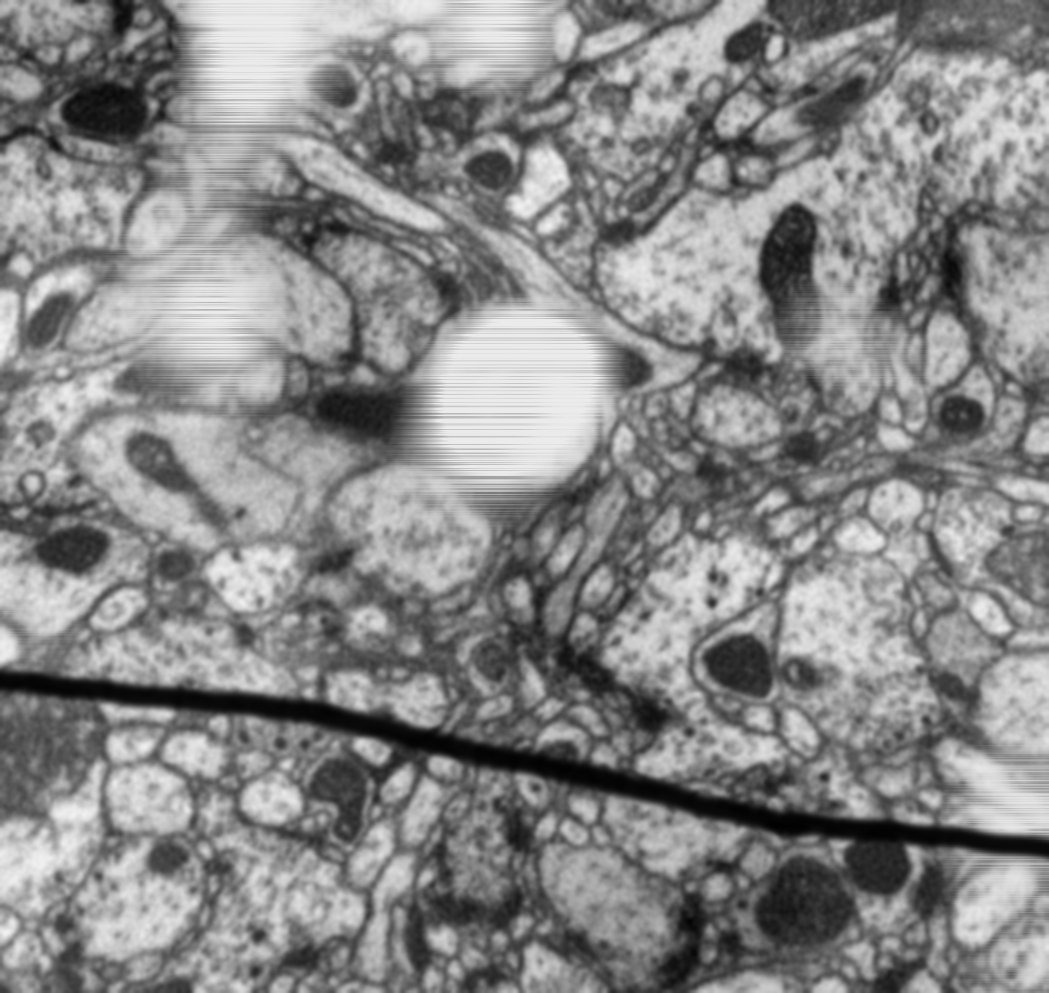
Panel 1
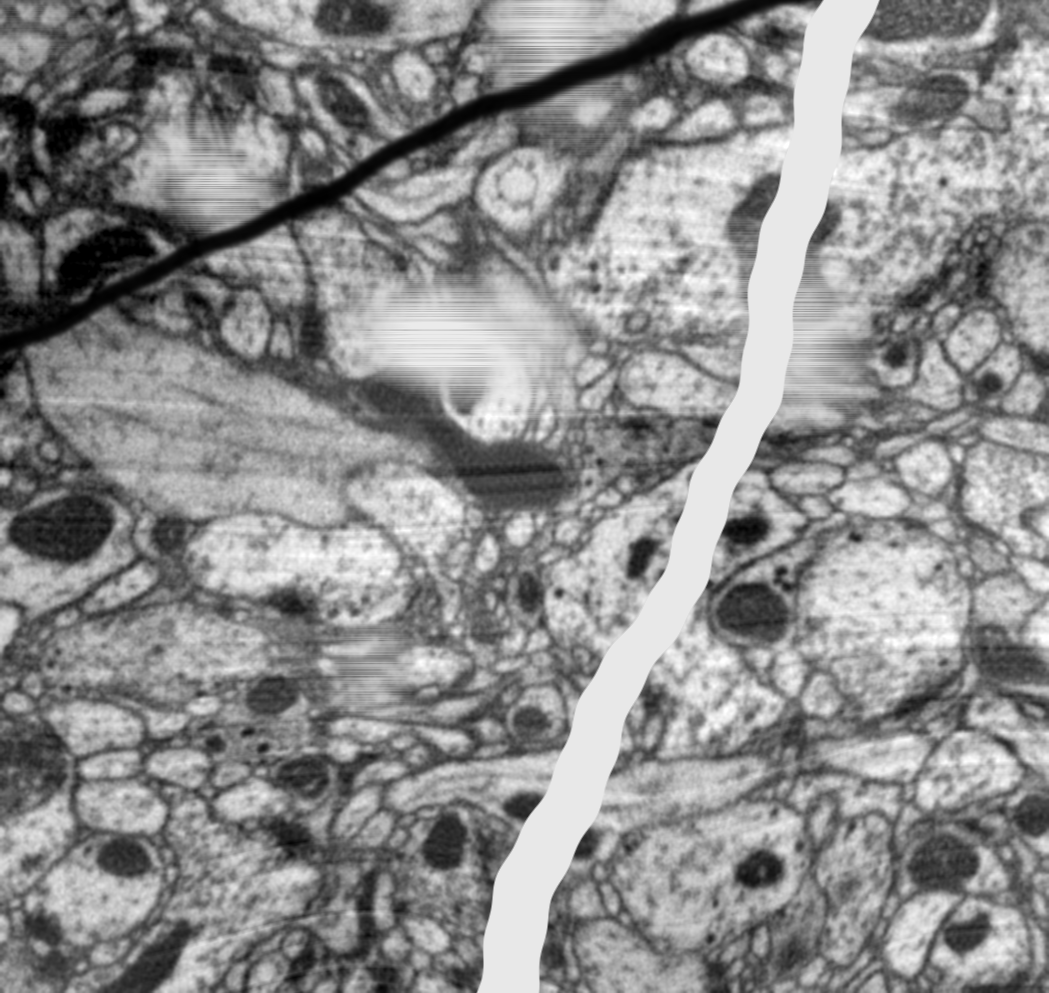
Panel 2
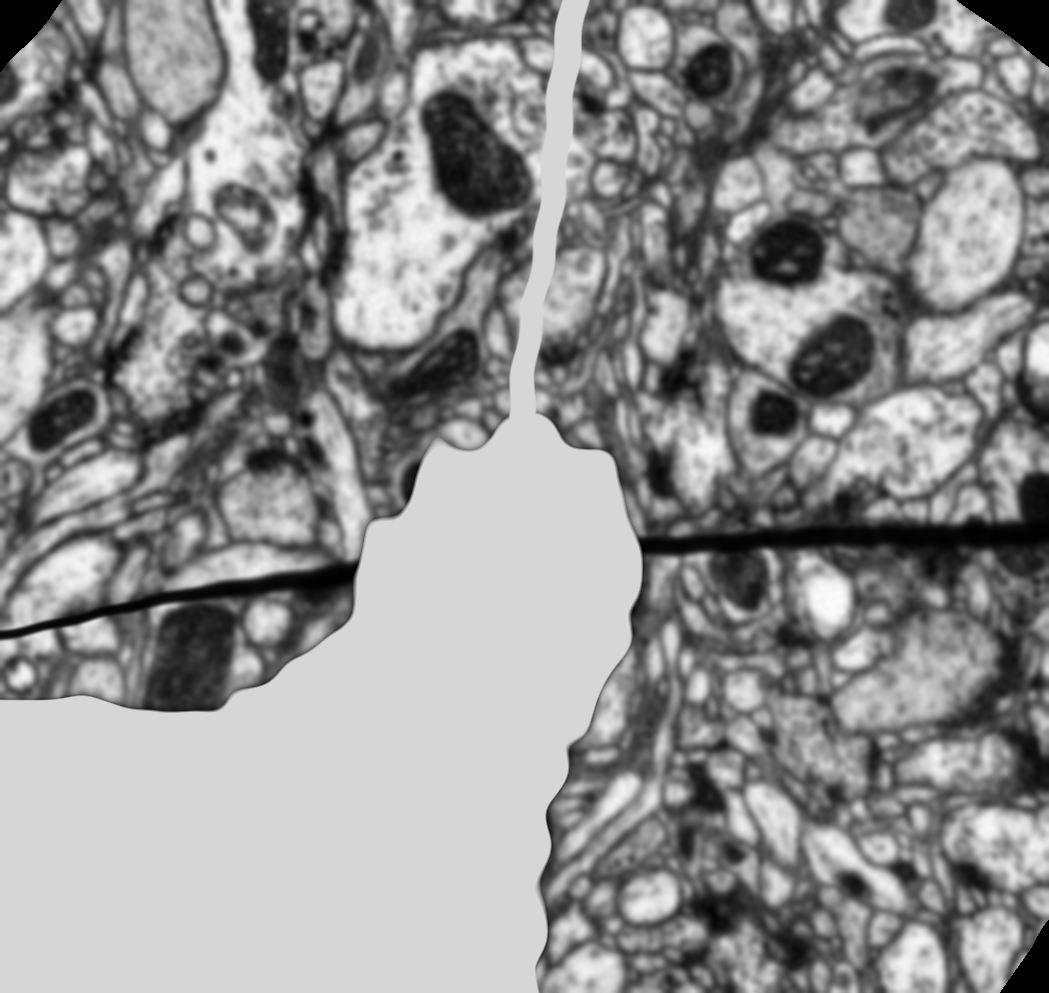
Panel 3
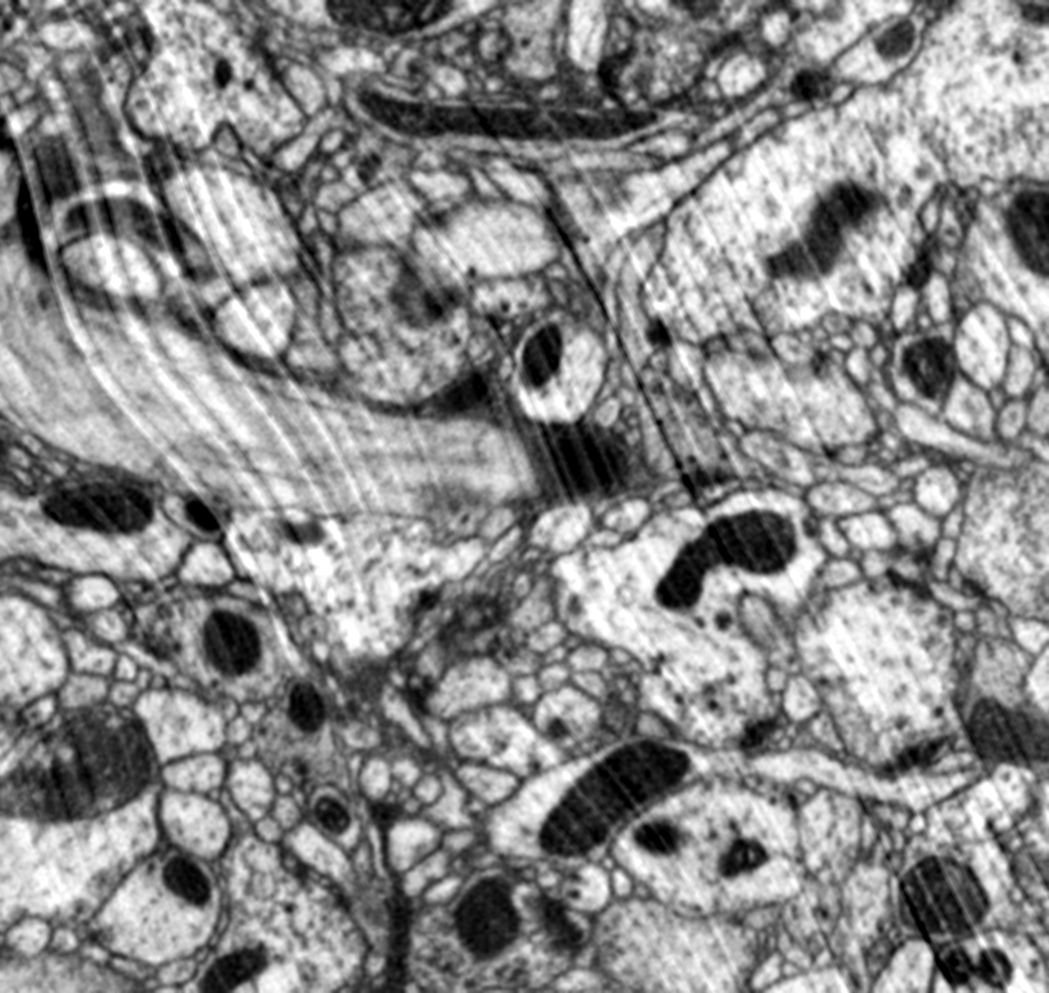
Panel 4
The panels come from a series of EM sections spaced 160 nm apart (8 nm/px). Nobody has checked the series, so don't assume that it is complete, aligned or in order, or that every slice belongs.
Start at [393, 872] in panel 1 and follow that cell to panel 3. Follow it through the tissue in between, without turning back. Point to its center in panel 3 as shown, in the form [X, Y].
[853, 916]

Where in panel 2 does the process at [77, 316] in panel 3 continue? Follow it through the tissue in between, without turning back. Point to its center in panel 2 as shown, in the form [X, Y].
[416, 79]

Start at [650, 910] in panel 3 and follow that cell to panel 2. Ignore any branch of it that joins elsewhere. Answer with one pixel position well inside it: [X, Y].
[252, 798]

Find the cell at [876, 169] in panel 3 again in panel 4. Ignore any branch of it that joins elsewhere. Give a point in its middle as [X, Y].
[1032, 635]

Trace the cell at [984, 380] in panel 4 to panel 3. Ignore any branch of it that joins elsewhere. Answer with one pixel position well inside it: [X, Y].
[645, 39]

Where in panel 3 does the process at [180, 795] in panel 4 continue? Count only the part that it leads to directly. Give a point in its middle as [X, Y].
[578, 992]

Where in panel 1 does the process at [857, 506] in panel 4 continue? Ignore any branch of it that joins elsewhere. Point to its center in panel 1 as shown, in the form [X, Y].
[785, 524]

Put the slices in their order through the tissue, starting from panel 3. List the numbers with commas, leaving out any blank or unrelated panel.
3, 1, 2, 4

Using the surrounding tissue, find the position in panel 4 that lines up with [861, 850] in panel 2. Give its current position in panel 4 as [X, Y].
[867, 874]

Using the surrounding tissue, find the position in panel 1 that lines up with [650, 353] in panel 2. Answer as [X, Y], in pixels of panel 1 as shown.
[726, 381]

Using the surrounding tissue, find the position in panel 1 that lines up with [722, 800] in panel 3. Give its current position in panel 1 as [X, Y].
[380, 796]

